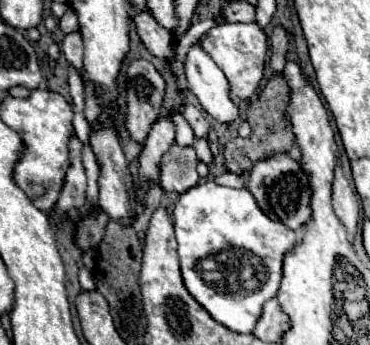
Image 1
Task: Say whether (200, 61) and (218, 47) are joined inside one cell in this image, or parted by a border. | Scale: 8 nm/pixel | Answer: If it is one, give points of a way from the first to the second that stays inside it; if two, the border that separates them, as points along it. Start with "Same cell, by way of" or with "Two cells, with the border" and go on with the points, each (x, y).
Two cells, with the border (198, 42), (228, 79), (229, 91), (235, 101)

